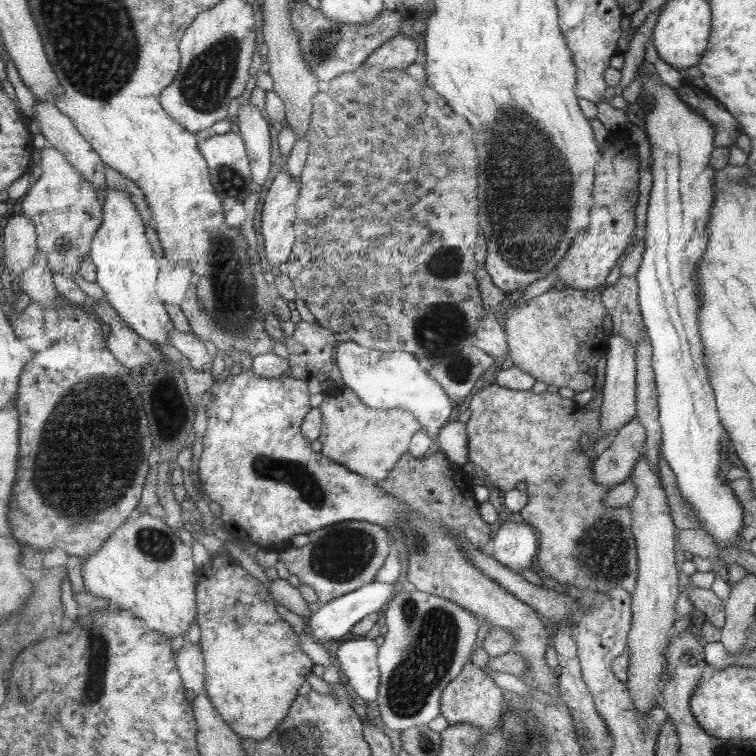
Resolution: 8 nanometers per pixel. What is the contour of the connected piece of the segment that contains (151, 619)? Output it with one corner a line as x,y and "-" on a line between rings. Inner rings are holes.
136,512
130,520
127,520
123,526
119,527
118,530
113,531
107,542
103,543
101,550
89,555
83,561
83,580
85,590
89,591
89,594
93,597
101,597
101,600
105,600
111,604
111,602
117,602
117,606
113,606
119,611
124,610
131,611
133,615
139,617
147,625
147,627
154,629
155,632
165,635
168,639
175,637
175,634
183,634
189,624
193,622
195,618
195,582
197,582
197,574
195,574
195,566
191,562
191,547
188,544
185,546
184,542
179,540
173,540
173,532
169,530
169,527
164,524
163,521
145,514
139,514

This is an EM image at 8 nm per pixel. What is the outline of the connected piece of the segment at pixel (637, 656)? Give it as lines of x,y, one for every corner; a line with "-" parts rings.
645,457
635,463
627,480
635,486
635,497
628,502
633,526
631,528
635,544
638,544
638,583
630,593
633,623
629,630
629,666
627,666
627,686
633,695
638,712
646,714
655,708
655,698
659,694
657,682
665,667
669,630
673,626
673,604
677,598
677,570
675,570
675,536
665,494
661,490
659,478
650,468

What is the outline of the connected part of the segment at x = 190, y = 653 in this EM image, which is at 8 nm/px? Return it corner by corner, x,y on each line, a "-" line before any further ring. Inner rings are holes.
188,641
177,651
178,672
181,674
182,684
185,690
191,690
193,694
205,691
205,657
202,655
202,648
199,644
192,644

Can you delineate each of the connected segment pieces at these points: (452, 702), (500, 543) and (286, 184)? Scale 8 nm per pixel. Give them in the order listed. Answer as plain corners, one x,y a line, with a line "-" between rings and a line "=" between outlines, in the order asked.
471,666
461,675
455,676
442,690
440,715
448,726
460,723
470,725
481,733
489,733
500,724
501,700
501,688
493,683
490,675
=
505,522
497,530
494,539
490,542
488,553
511,572
521,574
527,570
538,552
538,540
530,525
=
286,170
277,172
274,176
271,185
269,186
265,198
263,200
261,223
259,231
263,235
263,250
265,250
265,260
269,264
287,263
290,252
294,245
294,220
297,215
297,200
298,200
298,182

